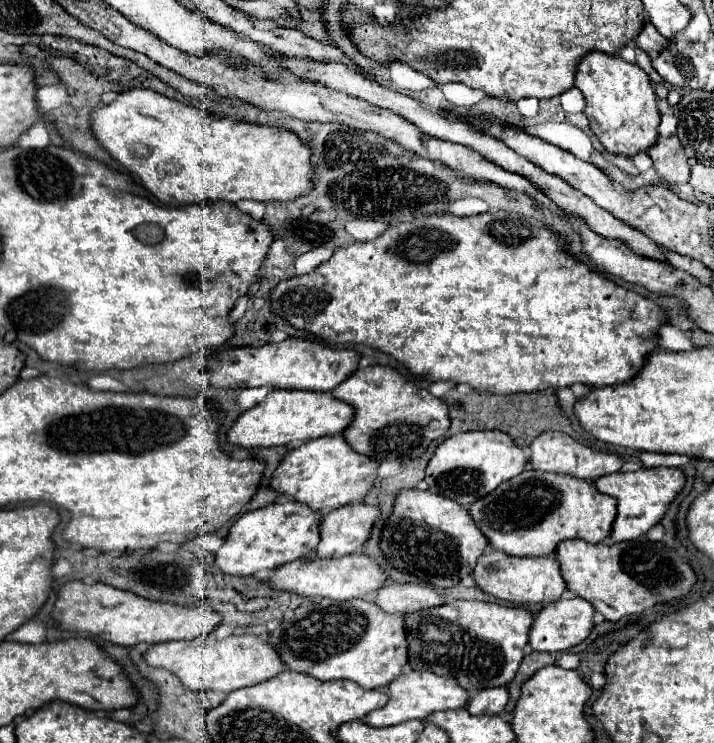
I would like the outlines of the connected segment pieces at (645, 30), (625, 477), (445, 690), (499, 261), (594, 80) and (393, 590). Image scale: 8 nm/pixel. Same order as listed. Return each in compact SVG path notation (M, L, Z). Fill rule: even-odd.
M646 18L640 34L636 36L636 44L648 54L648 56L656 56L656 52L660 48L664 48L668 44L668 40L654 28L654 24Z
M640 468L636 472L616 472L598 478L596 488L618 500L618 516L610 534L610 542L634 540L644 536L668 512L672 500L686 484L686 474L680 468Z
M410 670L400 674L392 684L388 684L388 704L380 710L370 712L364 720L370 726L394 726L412 718L420 718L424 720L424 716L438 712L438 710L450 710L450 708L464 708L468 704L468 692L458 684L456 678L452 676L436 676L432 672L418 672L418 670Z
M486 212L480 216L454 216L454 214L432 214L424 218L416 218L412 222L404 222L400 226L390 226L382 236L372 242L356 242L348 248L340 248L334 256L320 264L314 272L296 276L280 282L272 292L272 310L298 330L308 330L320 336L328 344L364 344L376 350L382 350L394 356L400 364L408 368L412 376L422 376L428 382L448 380L454 384L470 384L472 388L486 388L492 394L510 394L512 390L548 390L548 388L566 388L576 382L604 388L614 384L624 384L636 376L644 368L646 358L658 346L658 328L666 324L666 312L650 298L640 296L638 292L630 292L608 280L606 276L588 268L578 256L574 256L564 240L560 242L560 234L556 234L548 224L534 220L530 216L522 216L518 212Z
M588 52L576 68L574 86L584 94L584 114L590 122L590 130L596 134L596 138L604 144L608 152L620 156L634 156L640 150L648 150L650 144L656 142L660 112L650 78L640 66L630 64L620 56Z
M388 584L376 594L376 604L380 604L380 608L392 614L412 614L424 608L442 606L444 602L444 596L420 584Z

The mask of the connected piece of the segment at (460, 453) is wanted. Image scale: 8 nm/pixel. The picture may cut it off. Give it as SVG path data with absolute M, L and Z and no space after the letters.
M482 430L482 432L460 432L446 438L434 452L428 468L426 482L428 490L450 500L456 500L460 506L468 508L476 500L488 496L498 488L498 484L518 476L526 468L528 460L520 446L500 430Z

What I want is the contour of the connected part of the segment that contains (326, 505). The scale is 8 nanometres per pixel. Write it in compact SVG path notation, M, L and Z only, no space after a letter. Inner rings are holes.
M336 434L316 438L290 450L282 464L276 468L270 484L280 494L292 496L294 500L310 506L312 510L328 514L344 504L360 502L374 488L374 482L378 478L378 466L378 460L358 454L344 442L344 436Z

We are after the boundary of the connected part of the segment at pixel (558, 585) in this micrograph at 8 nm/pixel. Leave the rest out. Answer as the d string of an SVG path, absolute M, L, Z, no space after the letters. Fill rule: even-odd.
M486 550L476 568L474 568L474 578L476 584L492 594L494 598L506 600L514 606L520 604L548 604L554 600L560 600L562 594L566 592L566 582L560 576L560 562L556 558L518 558L518 556L508 556L500 550Z

